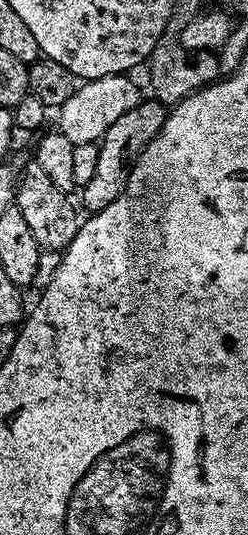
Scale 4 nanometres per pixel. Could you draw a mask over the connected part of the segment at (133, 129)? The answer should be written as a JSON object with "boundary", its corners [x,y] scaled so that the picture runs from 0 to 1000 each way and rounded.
{"boundary":[[[605,179],[569,187],[540,202],[488,215],[476,224],[427,247],[395,265],[395,290],[387,292],[387,321],[355,344],[323,350],[331,363],[327,391],[363,400],[403,396],[484,366],[484,359],[508,350],[508,338],[524,327],[524,312],[573,288],[573,279],[605,267],[661,236],[661,224],[677,211],[677,200],[633,183]]]}

